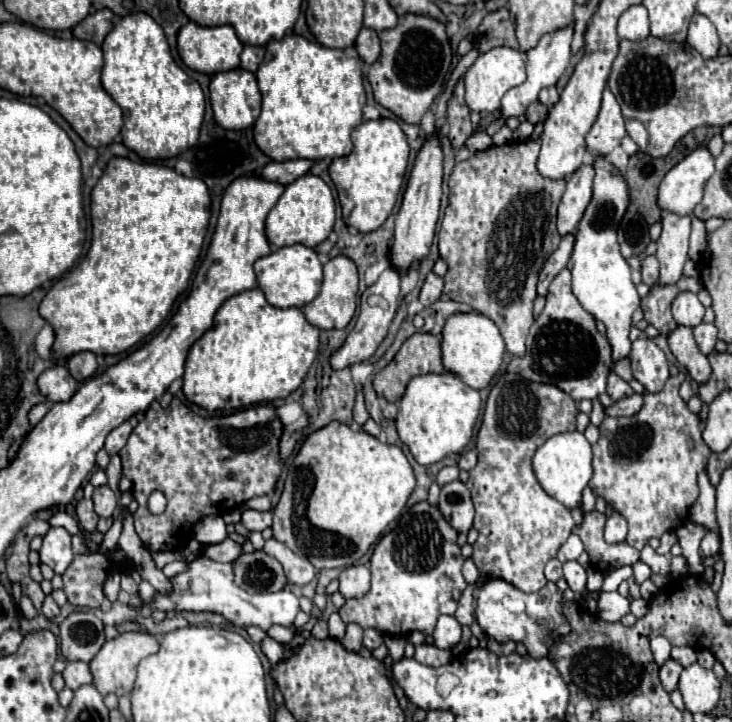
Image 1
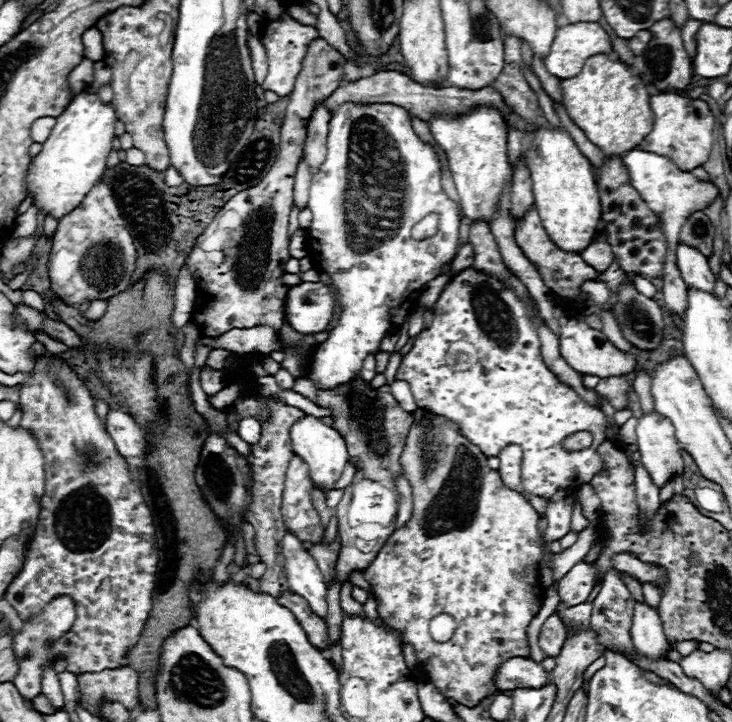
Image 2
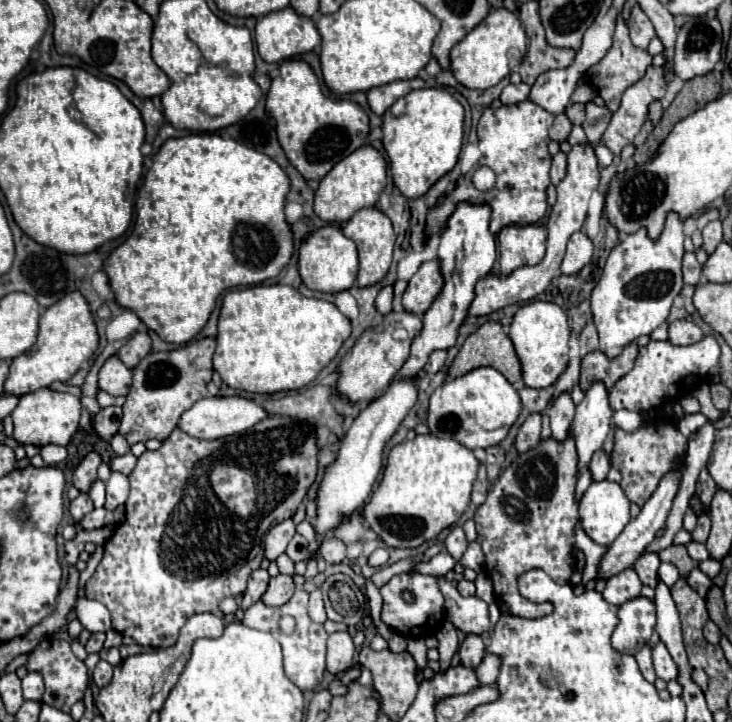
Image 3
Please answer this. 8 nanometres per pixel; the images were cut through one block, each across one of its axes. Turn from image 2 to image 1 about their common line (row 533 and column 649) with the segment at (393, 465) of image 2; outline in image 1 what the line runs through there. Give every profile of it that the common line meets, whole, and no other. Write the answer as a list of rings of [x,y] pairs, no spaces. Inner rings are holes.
[[[638,338],[632,342],[630,366],[634,378],[646,392],[662,390],[664,382],[668,380],[668,360],[652,338]]]

